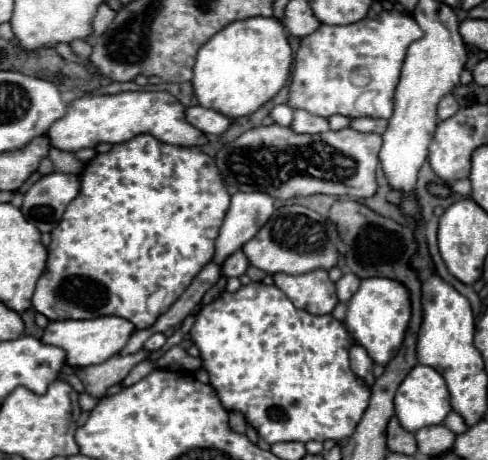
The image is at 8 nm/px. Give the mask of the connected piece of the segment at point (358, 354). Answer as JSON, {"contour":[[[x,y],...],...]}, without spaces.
{"contour":[[[358,345],[350,347],[350,367],[356,373],[356,377],[360,377],[368,387],[374,383],[374,375],[372,375],[374,363],[368,357],[368,353],[362,347],[358,347]]]}

